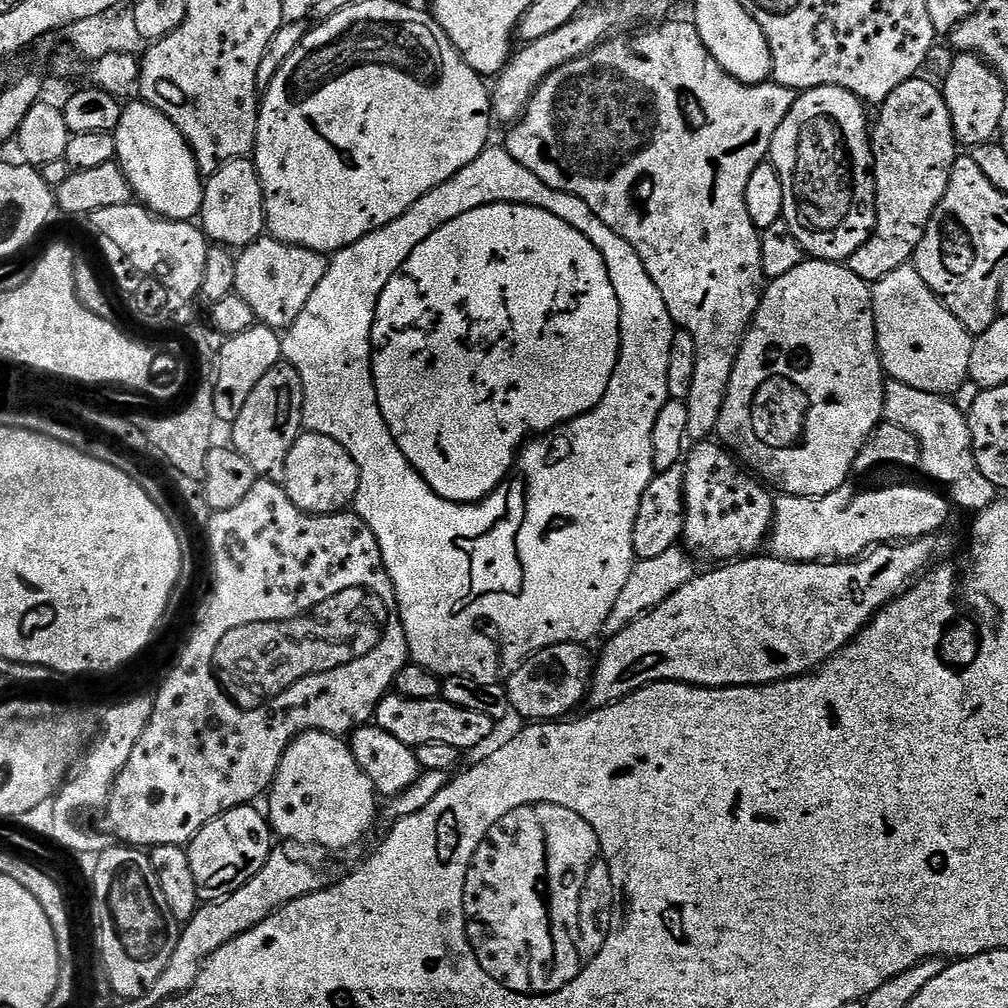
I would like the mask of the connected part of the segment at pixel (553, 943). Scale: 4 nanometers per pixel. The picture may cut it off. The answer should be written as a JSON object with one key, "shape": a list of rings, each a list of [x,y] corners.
{"shape":[[[523,804],[518,810],[510,810],[510,814],[498,818],[498,822],[494,822],[494,826],[490,826],[486,838],[478,846],[472,864],[468,867],[464,883],[464,915],[473,925],[481,924],[485,928],[485,932],[481,936],[473,935],[471,937],[472,948],[476,952],[482,970],[486,974],[490,974],[490,978],[494,978],[494,982],[525,994],[557,992],[570,982],[574,982],[577,974],[599,954],[600,947],[604,944],[604,937],[614,920],[614,912],[613,916],[611,912],[612,900],[614,904],[612,879],[608,873],[608,863],[600,854],[598,834],[592,829],[590,822],[586,822],[586,818],[582,818],[582,814],[574,814],[574,810],[566,810],[566,806],[557,804]]]}

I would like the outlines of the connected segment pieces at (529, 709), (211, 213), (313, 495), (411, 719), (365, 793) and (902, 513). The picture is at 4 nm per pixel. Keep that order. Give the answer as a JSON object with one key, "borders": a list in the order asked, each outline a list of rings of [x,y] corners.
{"borders":[[[[559,644],[544,648],[523,660],[506,681],[508,703],[524,722],[556,722],[585,703],[592,687],[594,656],[583,644]]],[[[255,159],[231,160],[207,177],[198,224],[212,244],[223,244],[225,248],[233,250],[249,248],[255,240],[265,235],[264,191],[260,185],[260,175],[256,169]]],[[[304,430],[286,458],[286,478],[282,486],[287,490],[290,502],[294,502],[294,506],[303,512],[330,514],[345,511],[355,501],[359,481],[354,458],[350,458],[348,451],[334,442],[334,438]]],[[[395,694],[380,699],[374,724],[375,727],[386,730],[386,734],[398,738],[398,742],[406,742],[406,746],[410,746],[413,750],[430,742],[442,742],[445,746],[454,746],[461,750],[476,748],[491,738],[494,728],[494,721],[486,718],[486,714],[478,714],[474,710],[462,710],[443,698],[419,700]]],[[[302,732],[296,739],[288,744],[286,754],[282,758],[282,762],[276,771],[276,777],[272,780],[272,786],[267,793],[268,808],[266,807],[266,815],[268,822],[272,826],[272,831],[277,837],[280,836],[284,840],[293,840],[296,844],[317,844],[320,848],[329,848],[330,851],[336,852],[339,848],[352,848],[368,831],[372,828],[372,823],[376,820],[376,800],[378,801],[378,793],[374,785],[370,782],[370,778],[366,778],[366,774],[358,766],[358,762],[354,758],[351,747],[341,737],[332,736],[329,732]]],[[[892,482],[887,486],[868,486],[865,492],[855,492],[852,486],[845,486],[834,490],[834,494],[826,494],[825,496],[785,496],[777,495],[774,500],[772,510],[772,531],[770,533],[770,552],[771,555],[777,556],[779,560],[797,560],[799,564],[807,564],[809,562],[847,562],[853,558],[859,558],[865,552],[882,544],[890,544],[893,542],[903,542],[906,540],[917,540],[923,536],[934,536],[941,531],[940,528],[948,520],[948,508],[950,509],[950,501],[947,495],[935,492],[937,489],[932,486],[923,488],[920,484],[896,484],[900,482]]]]}

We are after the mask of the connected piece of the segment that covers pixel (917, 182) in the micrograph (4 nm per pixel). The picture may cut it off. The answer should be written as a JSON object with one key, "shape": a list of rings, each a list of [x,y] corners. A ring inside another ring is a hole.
{"shape":[[[917,76],[914,79],[907,80],[902,83],[901,86],[898,86],[893,93],[889,94],[887,98],[883,101],[878,108],[878,118],[874,120],[871,132],[870,139],[872,141],[872,157],[873,157],[873,172],[875,174],[875,230],[871,234],[871,238],[863,244],[851,256],[851,258],[846,262],[846,266],[851,270],[852,273],[862,278],[863,281],[868,282],[869,284],[876,283],[886,276],[886,274],[893,273],[894,270],[898,268],[905,267],[915,255],[918,245],[921,244],[922,234],[925,233],[925,227],[929,224],[930,218],[933,216],[934,210],[937,208],[938,202],[941,201],[942,195],[946,192],[946,186],[949,185],[949,178],[952,176],[953,164],[956,161],[958,155],[958,141],[956,135],[953,132],[953,120],[950,118],[949,107],[946,106],[945,98],[943,91],[936,85],[936,87],[923,80],[923,77]]]}

